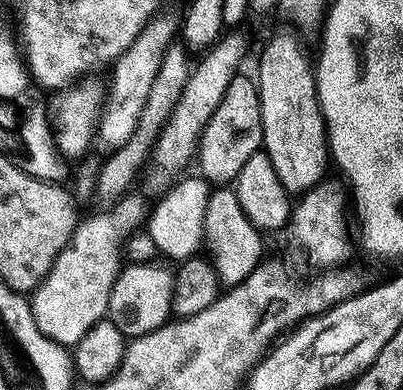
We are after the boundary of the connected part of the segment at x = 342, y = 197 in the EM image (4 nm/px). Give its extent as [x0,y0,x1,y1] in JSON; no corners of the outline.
[288,180,350,268]

